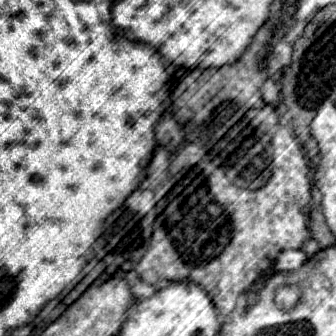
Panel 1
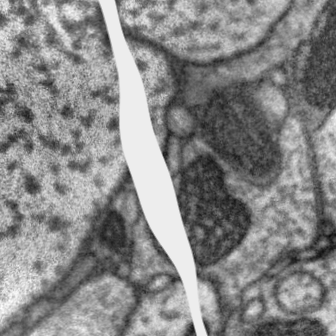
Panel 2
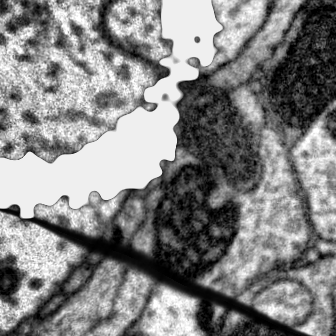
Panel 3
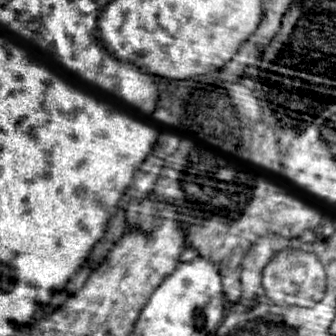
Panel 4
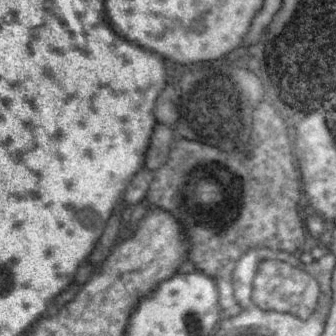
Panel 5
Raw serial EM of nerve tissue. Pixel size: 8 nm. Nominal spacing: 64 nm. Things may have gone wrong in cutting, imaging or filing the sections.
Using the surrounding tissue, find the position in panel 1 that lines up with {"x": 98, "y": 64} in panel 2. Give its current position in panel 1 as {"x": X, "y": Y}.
{"x": 108, "y": 61}

